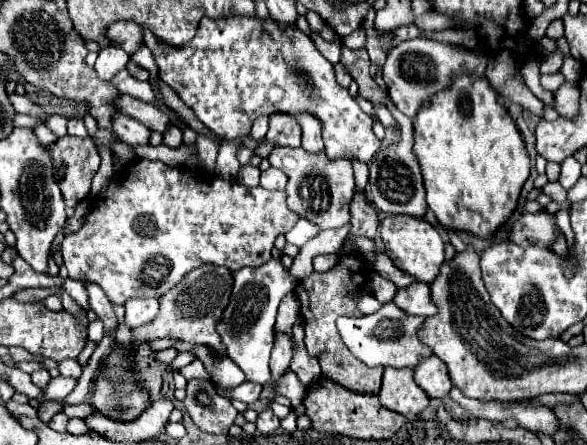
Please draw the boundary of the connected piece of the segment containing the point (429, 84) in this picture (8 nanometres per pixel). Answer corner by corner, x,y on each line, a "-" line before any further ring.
415,38
415,40
405,40
397,44
383,66
383,80
387,82
389,96
393,98
395,106
409,118
413,118
419,110
421,104
425,104
437,90
443,90
451,84
451,76
455,72
467,70
475,72
479,76
485,74
487,66
487,56
475,54
475,52
465,52
457,50
451,44
443,44
431,38

